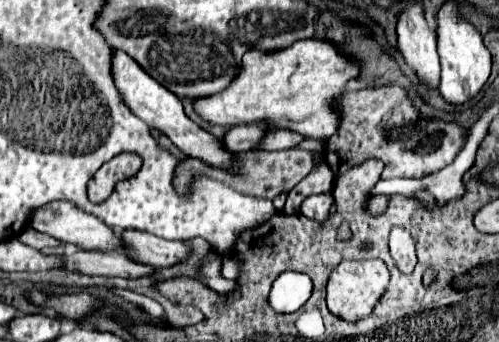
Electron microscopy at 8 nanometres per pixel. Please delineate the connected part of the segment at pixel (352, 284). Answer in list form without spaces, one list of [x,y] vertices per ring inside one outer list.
[[[367,259],[367,261],[341,261],[337,269],[333,269],[327,285],[327,307],[343,317],[343,319],[359,319],[367,317],[379,297],[383,295],[383,289],[387,287],[389,281],[389,271],[379,259]]]

